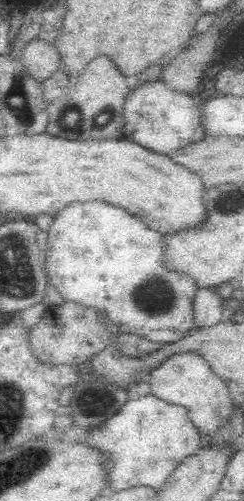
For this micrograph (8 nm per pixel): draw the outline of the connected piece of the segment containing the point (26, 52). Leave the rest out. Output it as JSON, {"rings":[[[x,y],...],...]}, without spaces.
{"rings":[[[40,39],[32,40],[23,49],[20,62],[26,73],[38,83],[44,83],[50,76],[62,69],[59,50]]]}

